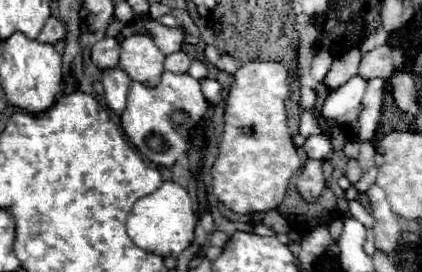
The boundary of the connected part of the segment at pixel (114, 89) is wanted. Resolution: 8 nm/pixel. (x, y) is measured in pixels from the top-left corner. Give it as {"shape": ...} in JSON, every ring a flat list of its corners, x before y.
{"shape":[[112,68,112,70,102,72,100,82,104,86,104,98,106,98,108,108,116,114,122,114,124,106,126,106,126,94,132,84,130,76,120,68]]}

